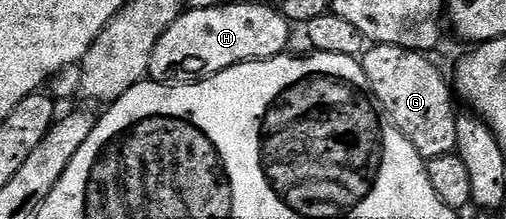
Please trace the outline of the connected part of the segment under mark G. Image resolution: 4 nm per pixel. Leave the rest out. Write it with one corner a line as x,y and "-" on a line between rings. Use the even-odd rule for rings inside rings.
373,45
365,49
362,65
366,80
384,109
384,115
414,144
425,160
446,156
456,148
456,120
458,110
452,107
454,90
444,79
444,74
419,50
407,50
397,46

